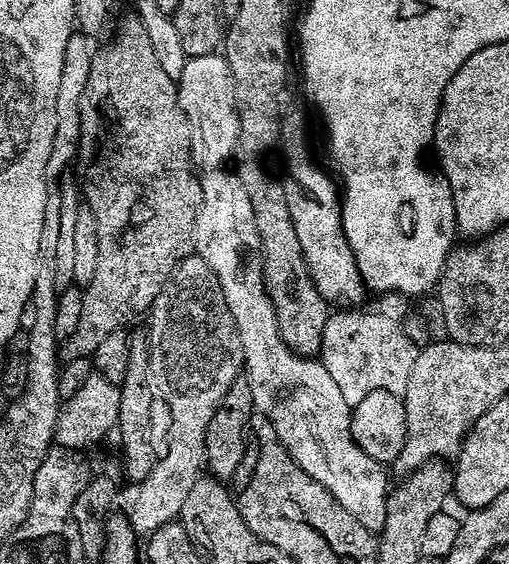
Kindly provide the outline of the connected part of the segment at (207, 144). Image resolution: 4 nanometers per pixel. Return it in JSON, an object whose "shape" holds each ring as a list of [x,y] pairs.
{"shape":[[[221,52],[191,57],[186,62],[178,87],[178,102],[190,124],[190,154],[194,158],[196,186],[202,192],[202,202],[194,224],[194,253],[220,279],[220,291],[224,291],[224,303],[228,303],[228,311],[232,311],[232,319],[236,319],[236,331],[240,331],[240,347],[244,354],[244,376],[252,387],[252,399],[255,410],[262,413],[265,420],[273,426],[278,438],[292,455],[292,459],[316,483],[320,483],[332,494],[368,531],[377,534],[384,527],[386,514],[386,473],[383,462],[369,457],[352,439],[350,430],[350,414],[352,406],[346,402],[340,387],[332,380],[332,375],[322,366],[321,360],[314,357],[302,357],[288,347],[280,335],[280,327],[276,323],[276,311],[272,299],[266,290],[262,274],[262,244],[256,231],[256,215],[252,211],[252,202],[244,192],[244,183],[240,183],[237,172],[232,168],[234,152],[238,146],[240,135],[240,119],[236,111],[234,84],[230,68]]]}

